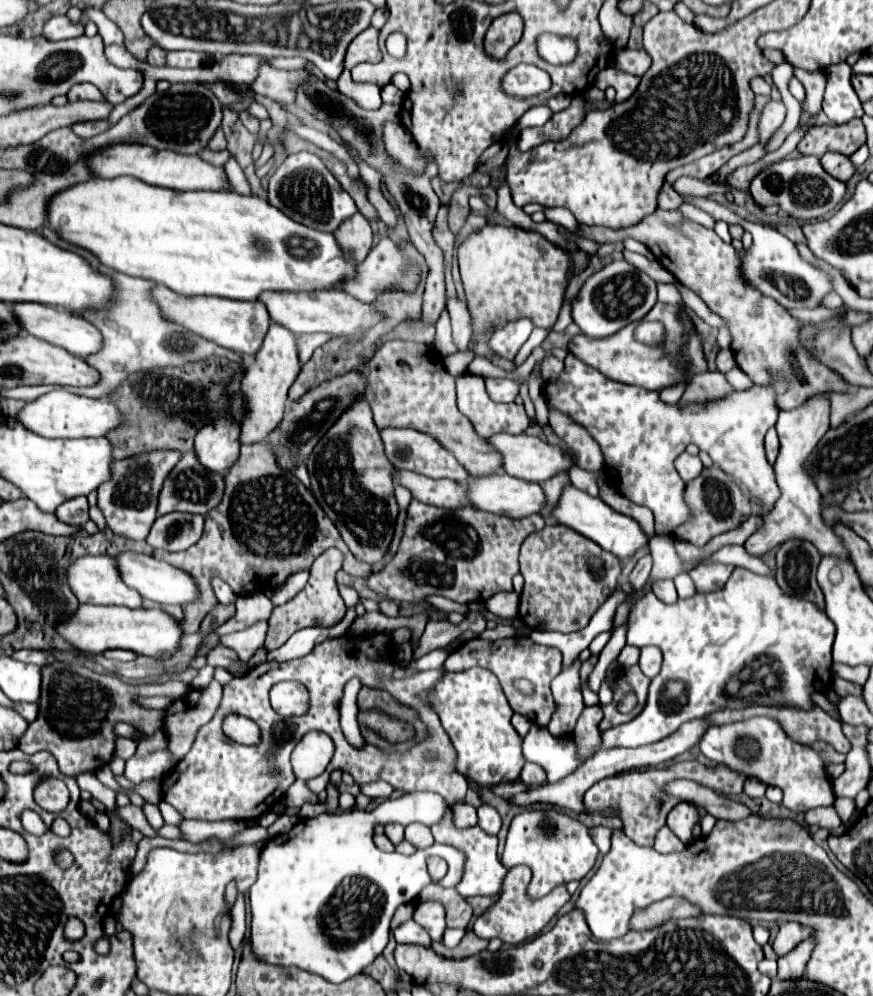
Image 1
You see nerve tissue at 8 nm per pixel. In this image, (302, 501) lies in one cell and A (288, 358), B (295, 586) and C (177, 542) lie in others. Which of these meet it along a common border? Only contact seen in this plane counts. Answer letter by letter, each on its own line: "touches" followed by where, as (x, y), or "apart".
A: touches (253, 443)
B: touches (288, 578)
C: touches (188, 547)

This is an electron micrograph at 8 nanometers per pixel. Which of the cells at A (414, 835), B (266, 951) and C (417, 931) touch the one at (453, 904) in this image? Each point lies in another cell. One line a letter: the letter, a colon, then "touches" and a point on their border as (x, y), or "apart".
A: apart
B: touches (445, 886)
C: apart

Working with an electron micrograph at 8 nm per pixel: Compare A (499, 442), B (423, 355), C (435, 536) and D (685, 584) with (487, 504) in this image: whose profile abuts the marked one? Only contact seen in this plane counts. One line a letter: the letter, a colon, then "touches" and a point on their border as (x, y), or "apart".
A: touches (519, 478)
B: touches (485, 475)
C: touches (504, 515)
D: apart

